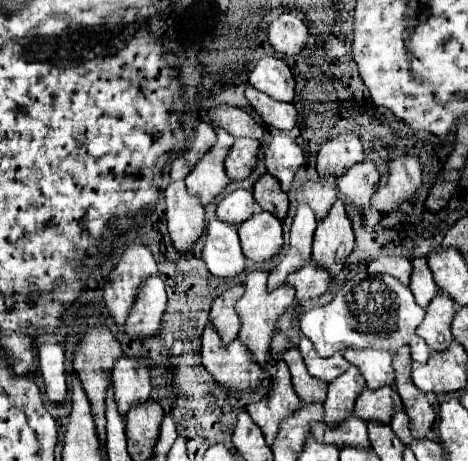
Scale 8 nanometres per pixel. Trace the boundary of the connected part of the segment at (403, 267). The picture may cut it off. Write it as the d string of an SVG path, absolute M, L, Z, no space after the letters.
M381 257L369 265L369 273L387 273L399 279L405 287L409 287L411 279L411 261L403 257Z

